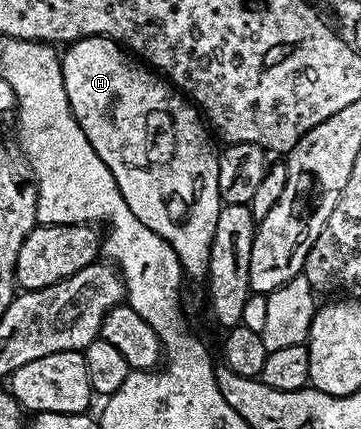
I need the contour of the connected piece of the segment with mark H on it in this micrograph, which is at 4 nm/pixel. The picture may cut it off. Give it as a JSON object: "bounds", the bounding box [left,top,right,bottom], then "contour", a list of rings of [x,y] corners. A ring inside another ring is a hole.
{"bounds":[61,34,221,279],"contour":[[[94,34],[88,38],[79,38],[62,51],[61,61],[65,92],[69,96],[69,104],[73,108],[75,119],[81,124],[89,144],[93,144],[97,156],[101,156],[101,160],[109,168],[113,180],[117,180],[117,188],[121,192],[121,196],[125,196],[125,204],[129,204],[129,212],[133,212],[133,216],[137,216],[137,220],[141,220],[141,224],[145,224],[145,228],[157,232],[157,236],[161,236],[171,245],[173,252],[177,252],[177,260],[188,279],[206,279],[209,260],[211,259],[211,245],[213,244],[213,236],[217,232],[217,220],[221,209],[219,189],[217,188],[220,151],[215,150],[214,144],[211,143],[212,131],[209,129],[199,107],[188,101],[162,73],[156,72],[152,67],[144,64],[136,55],[128,52],[120,43],[114,42],[112,38],[103,38],[100,34]]]}

